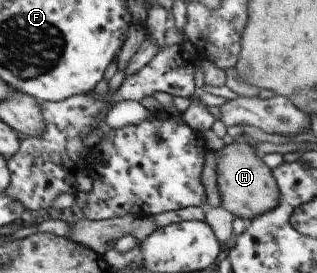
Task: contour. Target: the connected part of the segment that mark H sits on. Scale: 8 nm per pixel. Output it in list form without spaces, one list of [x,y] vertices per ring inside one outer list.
[[[242,133],[231,144],[217,152],[217,181],[221,191],[222,207],[247,222],[257,219],[267,211],[274,210],[281,202],[279,183],[274,169],[270,169],[262,155],[256,153],[251,139]]]

